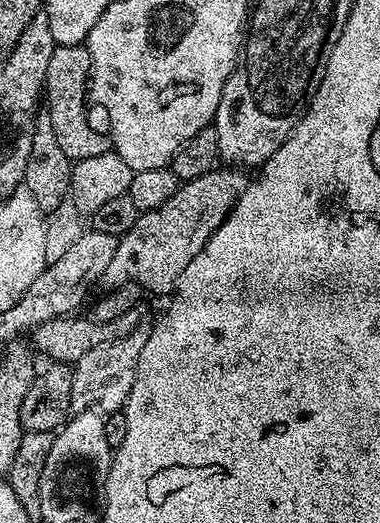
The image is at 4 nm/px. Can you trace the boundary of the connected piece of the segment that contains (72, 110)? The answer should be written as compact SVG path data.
M56 45L53 57L49 57L47 85L45 88L45 114L53 125L57 145L65 152L65 157L78 161L85 157L101 157L101 153L112 150L110 134L91 127L87 120L89 108L89 80L91 78L91 58L86 45Z

